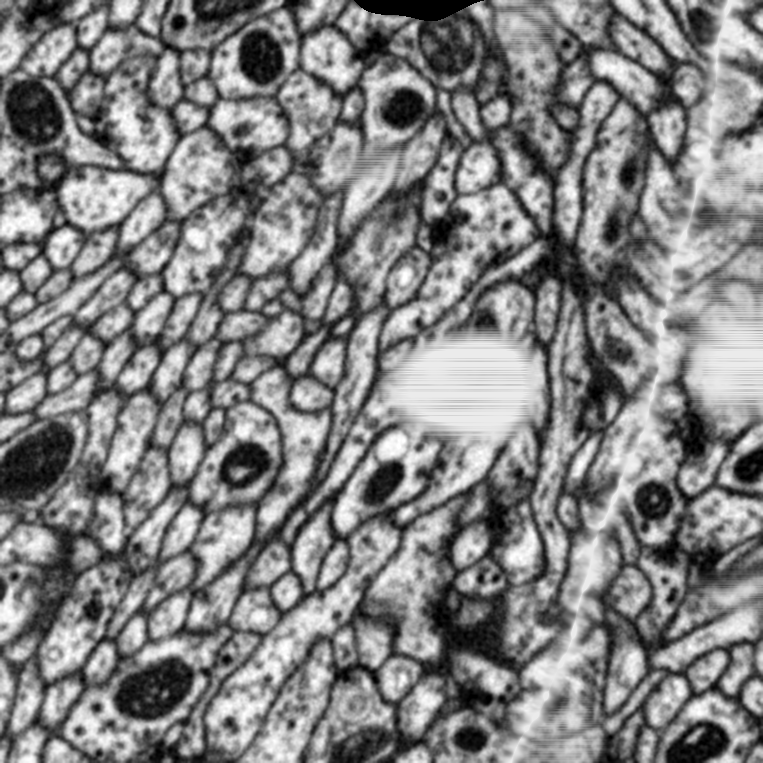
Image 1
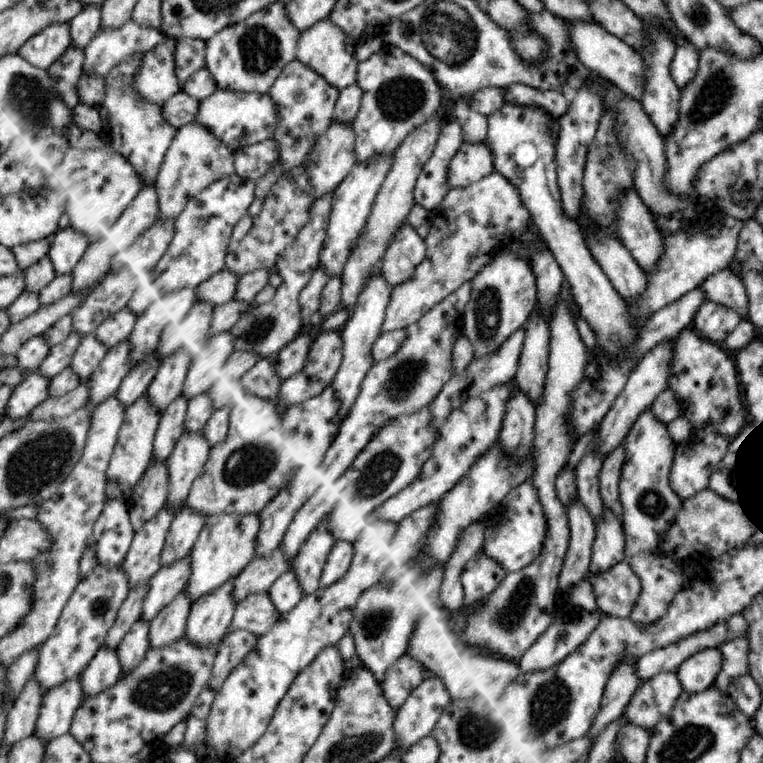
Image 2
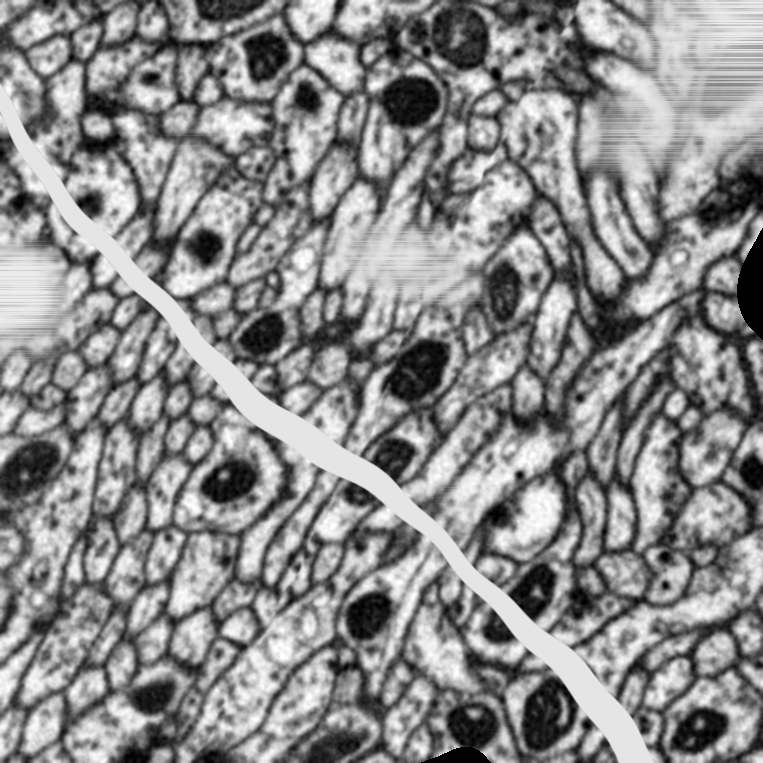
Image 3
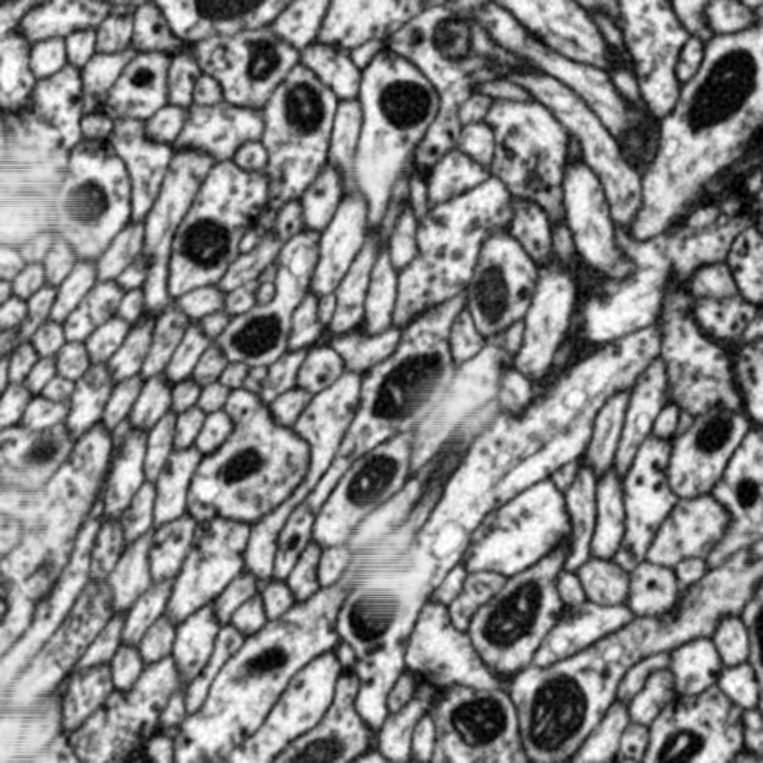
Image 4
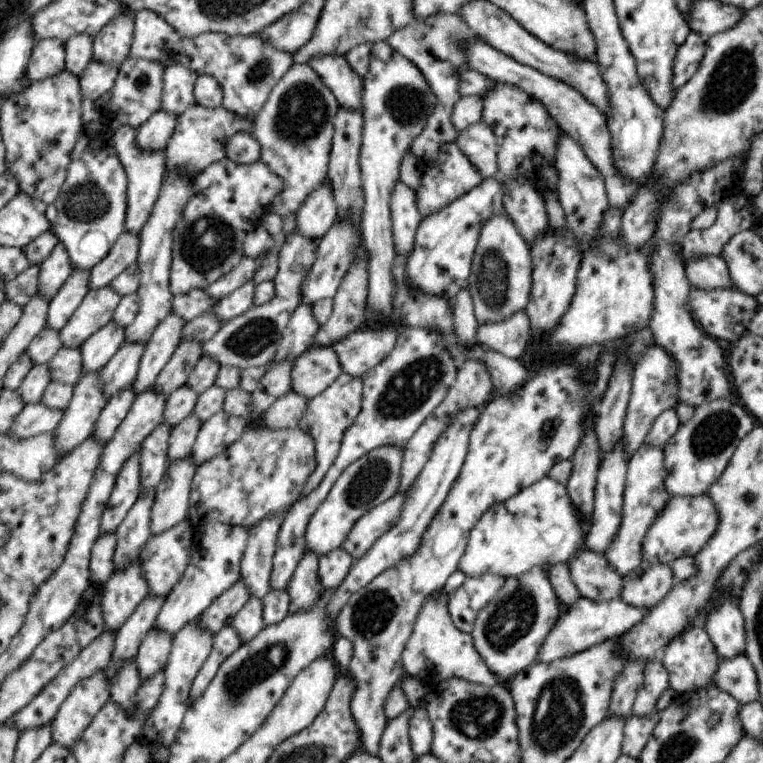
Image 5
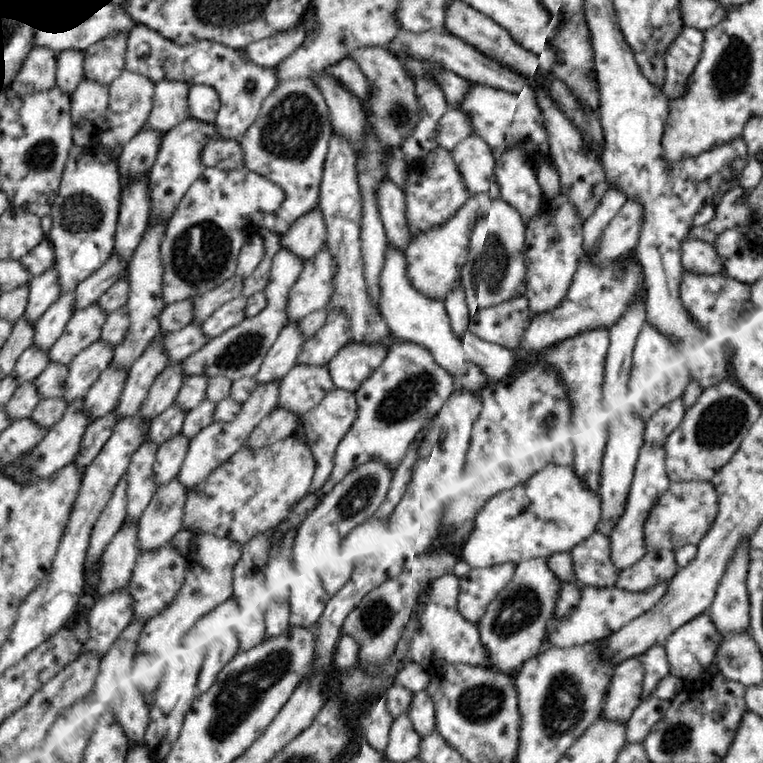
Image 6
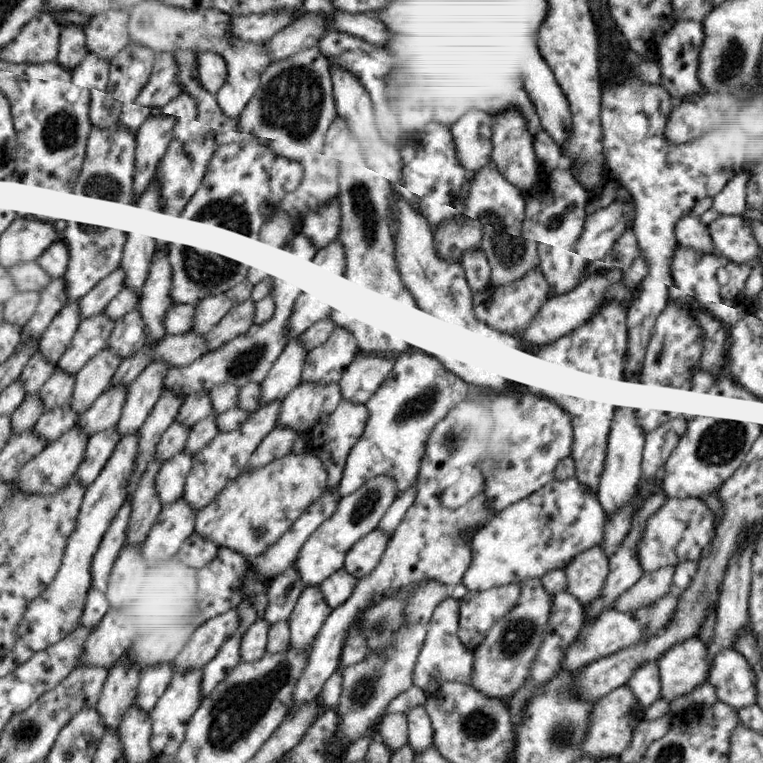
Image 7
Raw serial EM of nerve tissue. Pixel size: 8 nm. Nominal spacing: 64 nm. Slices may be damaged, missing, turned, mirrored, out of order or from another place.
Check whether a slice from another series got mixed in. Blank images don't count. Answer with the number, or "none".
none

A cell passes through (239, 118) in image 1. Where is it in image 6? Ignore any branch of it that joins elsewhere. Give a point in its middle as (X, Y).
(178, 165)

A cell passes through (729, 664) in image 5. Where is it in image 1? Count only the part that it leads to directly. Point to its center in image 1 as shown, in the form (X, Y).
(755, 696)

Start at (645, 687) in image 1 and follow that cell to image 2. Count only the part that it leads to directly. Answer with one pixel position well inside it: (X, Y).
(604, 752)

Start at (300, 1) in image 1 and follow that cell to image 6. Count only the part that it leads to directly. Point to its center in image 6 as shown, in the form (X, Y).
(270, 51)

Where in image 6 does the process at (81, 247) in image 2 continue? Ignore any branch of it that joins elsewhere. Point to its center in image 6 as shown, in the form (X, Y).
(43, 290)

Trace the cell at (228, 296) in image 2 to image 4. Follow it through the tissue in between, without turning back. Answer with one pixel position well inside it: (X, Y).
(206, 301)

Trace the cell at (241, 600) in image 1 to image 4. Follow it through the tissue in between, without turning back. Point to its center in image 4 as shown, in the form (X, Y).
(251, 618)

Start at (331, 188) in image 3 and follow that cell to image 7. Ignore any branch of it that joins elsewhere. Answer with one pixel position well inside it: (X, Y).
(323, 226)

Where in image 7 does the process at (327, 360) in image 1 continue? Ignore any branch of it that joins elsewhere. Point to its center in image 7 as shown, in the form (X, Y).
(310, 403)

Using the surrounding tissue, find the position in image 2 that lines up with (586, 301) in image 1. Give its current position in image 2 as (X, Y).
(585, 290)

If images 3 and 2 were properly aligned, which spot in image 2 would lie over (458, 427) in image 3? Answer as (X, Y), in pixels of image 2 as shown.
(446, 436)

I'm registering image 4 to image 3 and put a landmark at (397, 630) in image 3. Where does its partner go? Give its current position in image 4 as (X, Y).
(400, 631)

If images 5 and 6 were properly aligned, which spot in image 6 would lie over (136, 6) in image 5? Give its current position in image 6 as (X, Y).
(129, 16)

